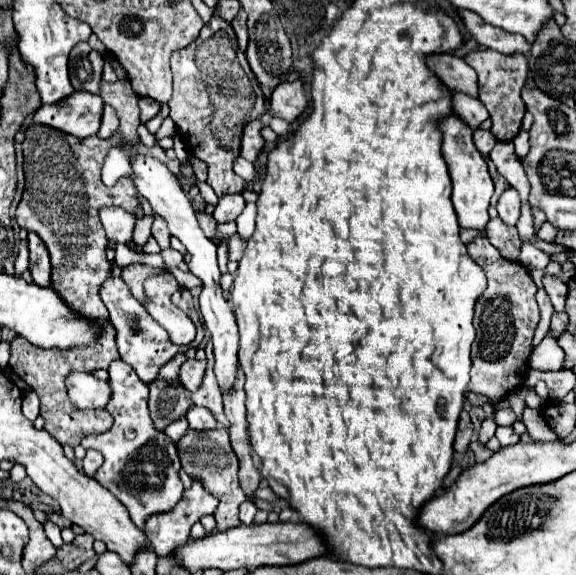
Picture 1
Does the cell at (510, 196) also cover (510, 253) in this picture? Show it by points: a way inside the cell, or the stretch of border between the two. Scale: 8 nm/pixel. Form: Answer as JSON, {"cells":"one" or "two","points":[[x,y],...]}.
{"cells":"two","points":[[499,217],[505,224],[516,226]]}

